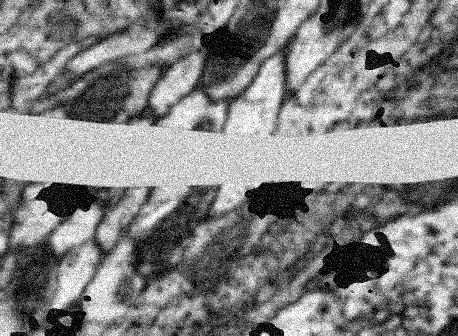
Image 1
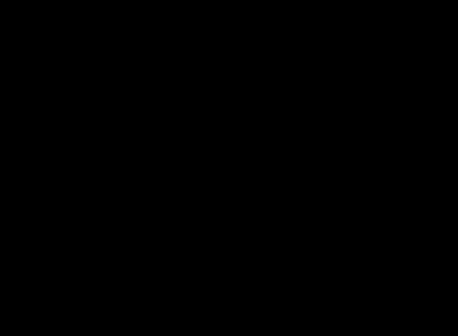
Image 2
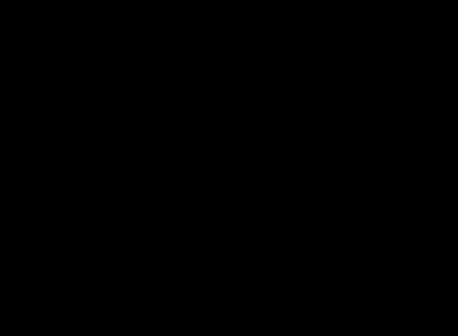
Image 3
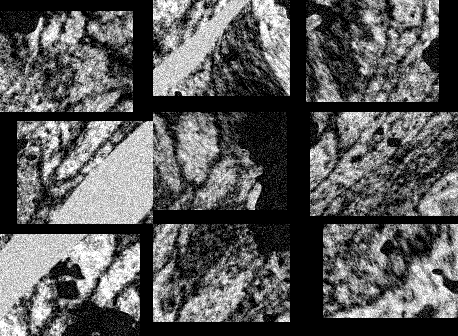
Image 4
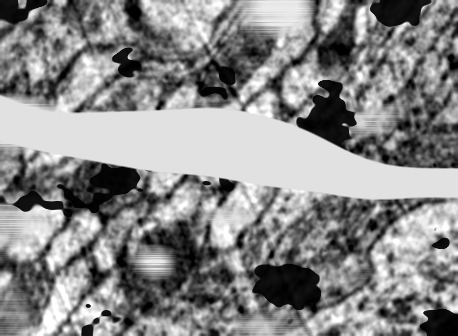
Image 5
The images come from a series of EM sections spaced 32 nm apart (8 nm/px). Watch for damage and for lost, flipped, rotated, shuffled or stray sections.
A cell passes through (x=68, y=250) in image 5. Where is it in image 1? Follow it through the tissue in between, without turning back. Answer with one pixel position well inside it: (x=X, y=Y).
(x=78, y=227)

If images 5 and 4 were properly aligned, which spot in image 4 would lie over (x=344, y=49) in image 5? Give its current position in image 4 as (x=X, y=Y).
(x=355, y=77)

